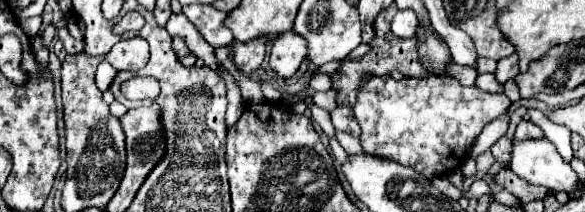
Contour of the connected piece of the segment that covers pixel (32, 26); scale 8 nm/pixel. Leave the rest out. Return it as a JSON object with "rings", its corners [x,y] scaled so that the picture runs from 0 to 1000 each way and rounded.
{"rings":[[[50,80],[50,90],[43,90],[43,99],[32,99],[32,118],[36,118],[36,137],[39,137],[50,175],[56,175],[56,165],[67,165],[70,118],[74,118],[74,90],[70,90],[70,80]]]}

